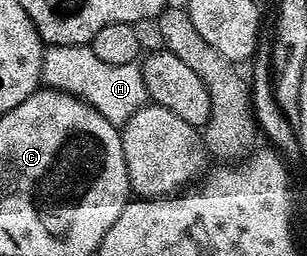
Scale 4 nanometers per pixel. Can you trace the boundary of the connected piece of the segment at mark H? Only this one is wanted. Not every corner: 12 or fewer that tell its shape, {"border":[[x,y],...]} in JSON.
{"border":[[49,45],[41,83],[125,124],[149,99],[137,63]]}

